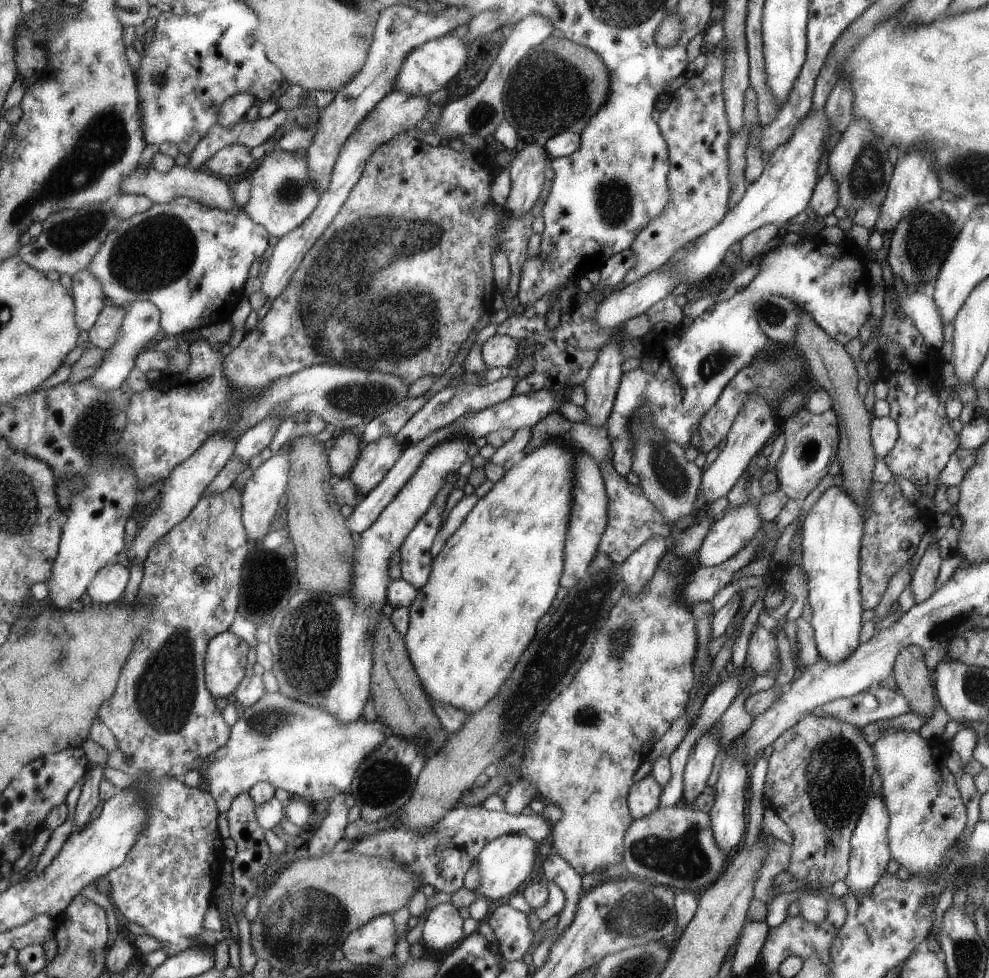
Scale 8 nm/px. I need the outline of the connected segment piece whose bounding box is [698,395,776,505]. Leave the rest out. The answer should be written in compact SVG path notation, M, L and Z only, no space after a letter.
M751 395L746 403L739 408L734 423L731 424L729 435L726 437L725 446L710 466L703 468L698 492L703 495L703 503L710 504L723 497L748 466L750 459L763 447L767 439L776 430L773 411L768 402L761 396Z

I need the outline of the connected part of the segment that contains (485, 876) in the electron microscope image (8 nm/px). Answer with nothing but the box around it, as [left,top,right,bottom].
[473,834,535,904]

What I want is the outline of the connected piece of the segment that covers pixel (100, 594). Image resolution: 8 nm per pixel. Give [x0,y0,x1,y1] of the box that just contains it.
[87,563,129,604]

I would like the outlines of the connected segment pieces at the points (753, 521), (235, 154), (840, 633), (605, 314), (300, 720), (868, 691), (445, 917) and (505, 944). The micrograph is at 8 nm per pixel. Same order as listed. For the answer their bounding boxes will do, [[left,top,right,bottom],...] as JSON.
[[697,484,762,567],[203,145,263,179],[800,485,862,664],[593,110,827,329],[197,691,391,815],[811,685,909,728],[420,904,461,950],[486,903,534,962]]

